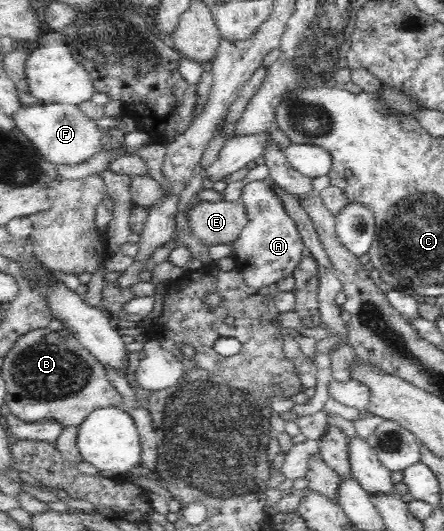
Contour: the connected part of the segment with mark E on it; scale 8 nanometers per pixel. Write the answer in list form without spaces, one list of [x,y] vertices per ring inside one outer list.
[[[243,199],[237,202],[201,201],[189,214],[189,223],[199,242],[205,246],[232,243],[249,222]]]

